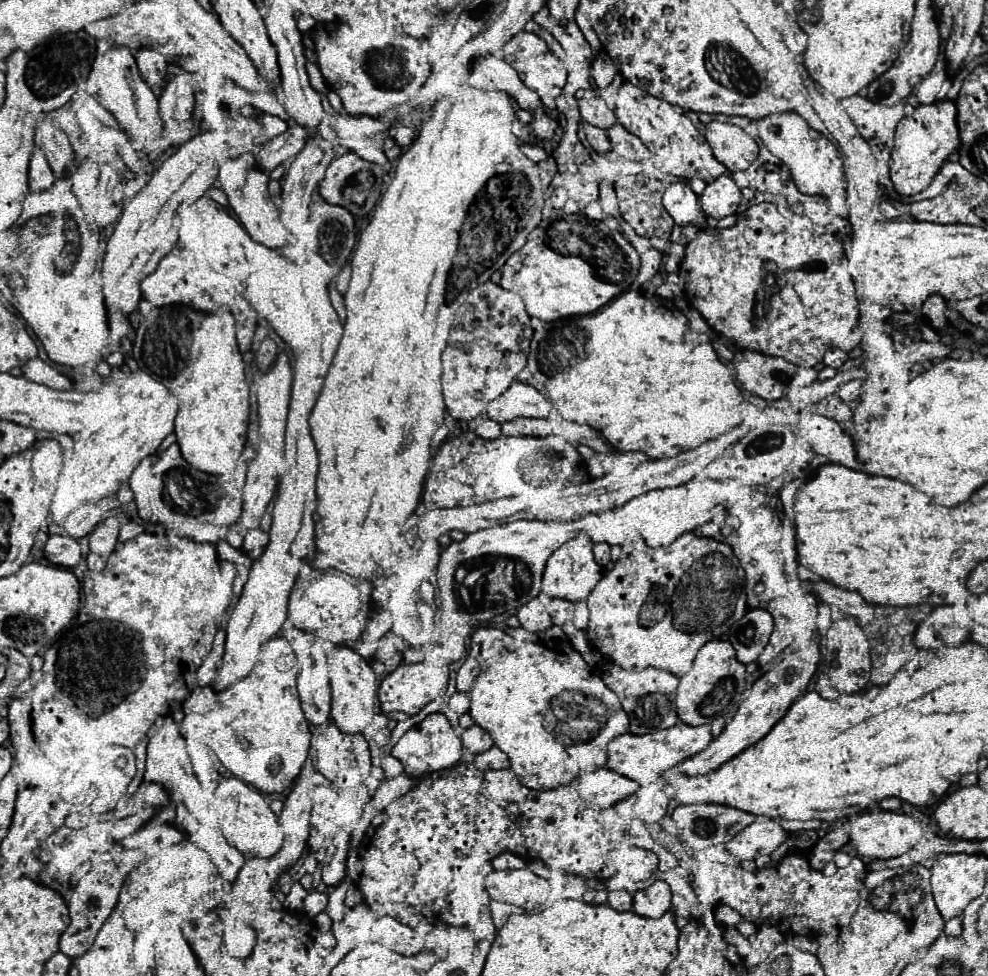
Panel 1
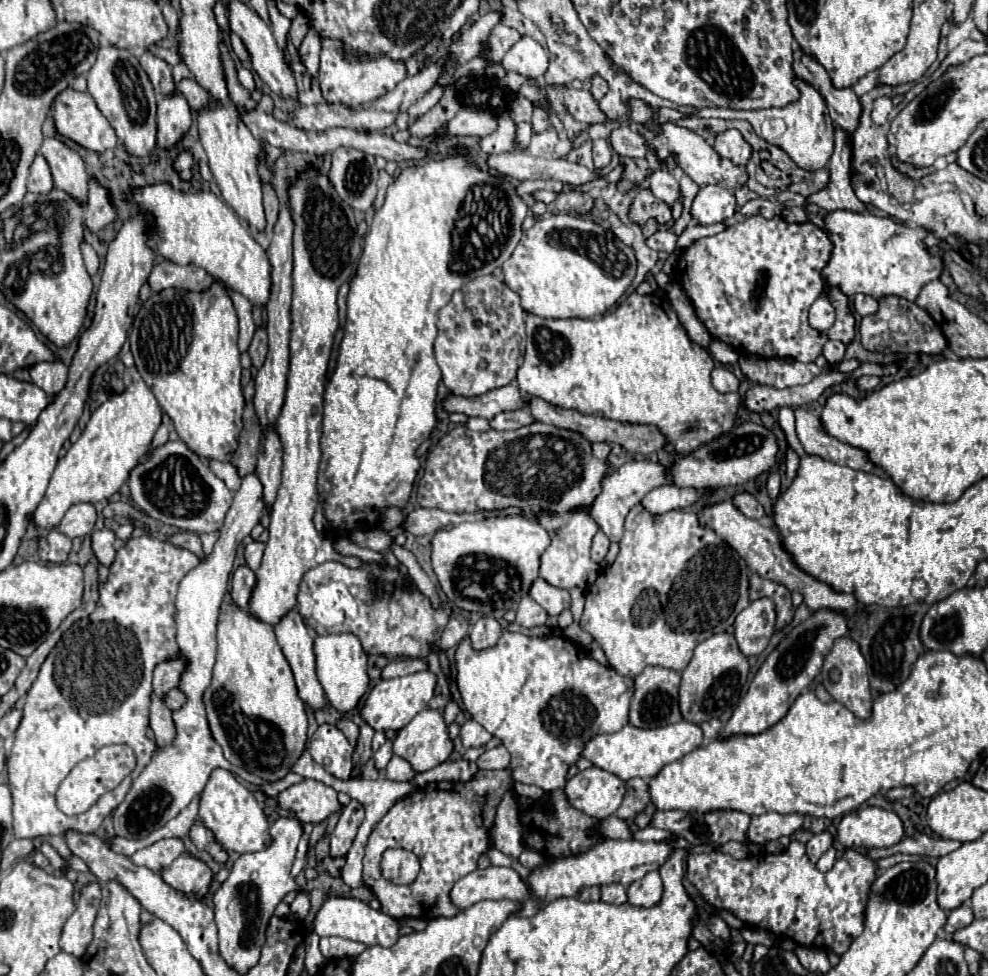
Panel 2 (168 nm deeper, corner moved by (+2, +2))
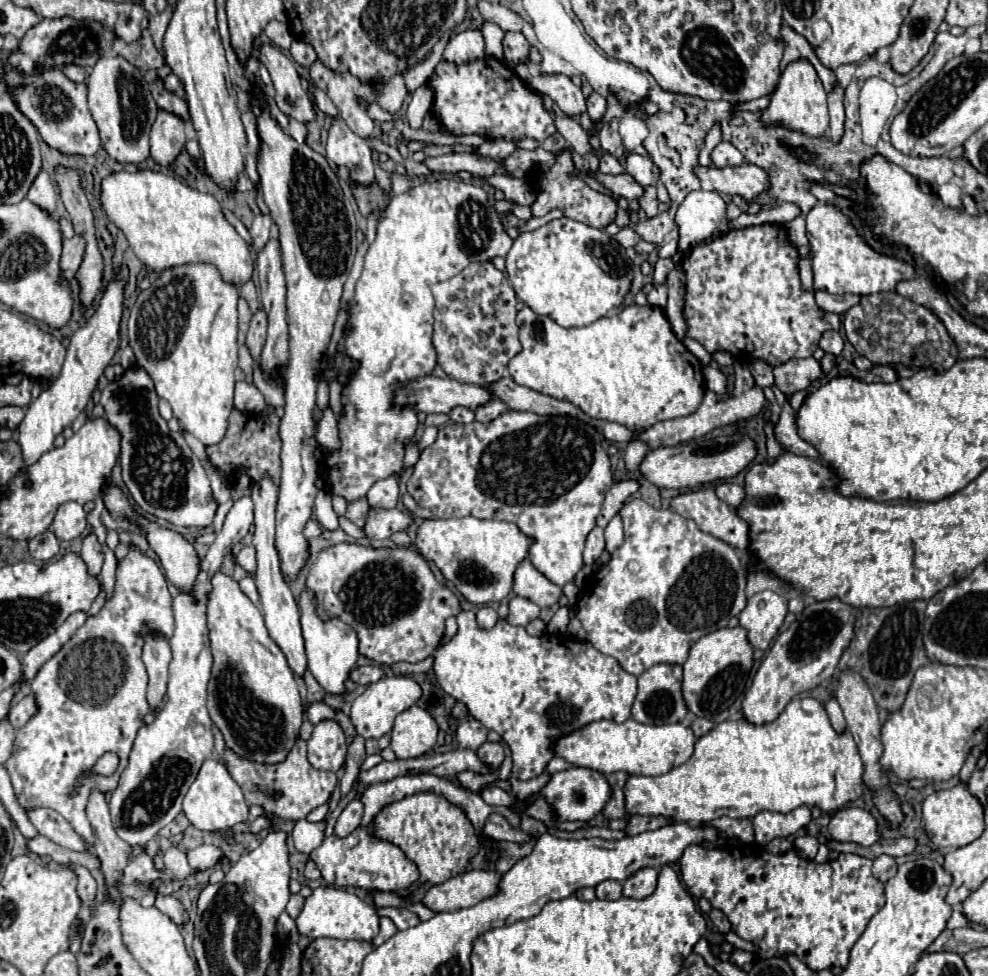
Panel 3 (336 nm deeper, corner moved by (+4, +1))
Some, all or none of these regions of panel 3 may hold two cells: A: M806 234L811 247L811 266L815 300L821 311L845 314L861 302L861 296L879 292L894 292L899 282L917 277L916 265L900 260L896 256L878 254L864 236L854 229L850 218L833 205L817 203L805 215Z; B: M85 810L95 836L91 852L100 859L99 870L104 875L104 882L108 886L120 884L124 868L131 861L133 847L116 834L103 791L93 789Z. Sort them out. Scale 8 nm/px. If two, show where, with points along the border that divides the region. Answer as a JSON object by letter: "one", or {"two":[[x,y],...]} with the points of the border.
{"A":{"two":[[815,291],[819,289],[832,294],[849,292],[856,293],[860,297]]},"B":"one"}

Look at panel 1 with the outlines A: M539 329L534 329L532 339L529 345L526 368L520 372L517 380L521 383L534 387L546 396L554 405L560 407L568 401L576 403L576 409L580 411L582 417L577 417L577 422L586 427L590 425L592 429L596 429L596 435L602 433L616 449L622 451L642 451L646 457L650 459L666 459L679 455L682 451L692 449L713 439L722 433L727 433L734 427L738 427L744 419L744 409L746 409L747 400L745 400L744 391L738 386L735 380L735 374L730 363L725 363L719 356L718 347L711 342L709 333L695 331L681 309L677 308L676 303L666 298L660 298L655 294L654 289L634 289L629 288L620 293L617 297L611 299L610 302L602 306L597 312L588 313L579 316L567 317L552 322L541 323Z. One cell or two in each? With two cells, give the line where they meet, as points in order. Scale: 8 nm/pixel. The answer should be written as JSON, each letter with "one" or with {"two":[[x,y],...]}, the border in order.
{"A":"one"}

